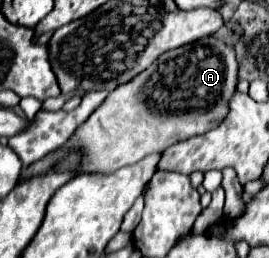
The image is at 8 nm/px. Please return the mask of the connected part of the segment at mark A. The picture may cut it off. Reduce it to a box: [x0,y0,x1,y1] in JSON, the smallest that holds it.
[21,37,235,179]

